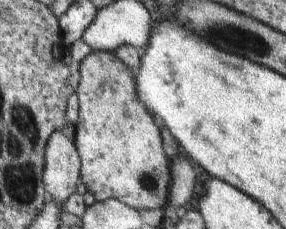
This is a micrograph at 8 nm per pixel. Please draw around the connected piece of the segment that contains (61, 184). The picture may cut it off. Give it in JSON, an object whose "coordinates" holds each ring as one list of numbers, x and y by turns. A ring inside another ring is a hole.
{"coordinates":[[52,132,44,148,44,170,42,182,48,200,52,200,60,210,66,200,76,194,80,178,80,156,74,142,70,142,62,132]]}

